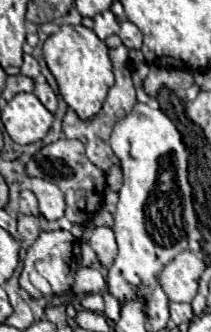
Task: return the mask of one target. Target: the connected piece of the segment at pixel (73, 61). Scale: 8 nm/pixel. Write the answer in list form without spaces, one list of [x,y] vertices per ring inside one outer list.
[[[62,24],[58,32],[50,34],[44,42],[44,60],[58,82],[58,90],[66,104],[76,110],[82,120],[90,120],[104,104],[108,90],[112,88],[114,74],[108,58],[108,46],[96,36],[94,30],[78,24]]]

